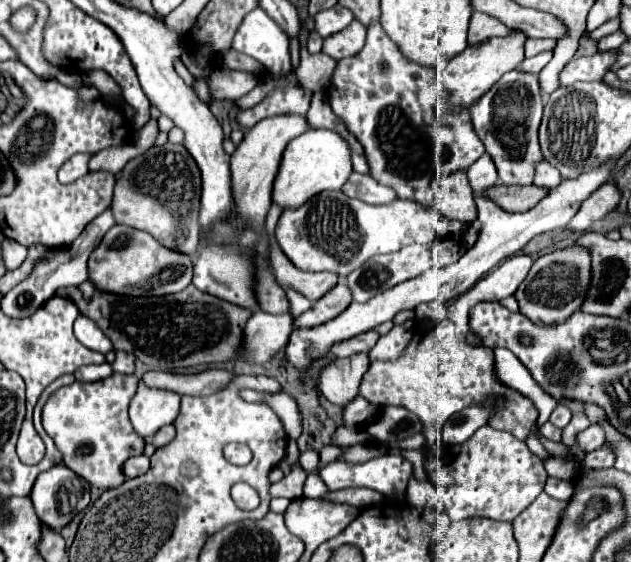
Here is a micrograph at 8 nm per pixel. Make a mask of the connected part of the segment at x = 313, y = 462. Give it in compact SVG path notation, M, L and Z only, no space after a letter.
M305 450L301 456L299 456L299 464L311 474L317 470L317 464L319 464L319 454L315 450Z

